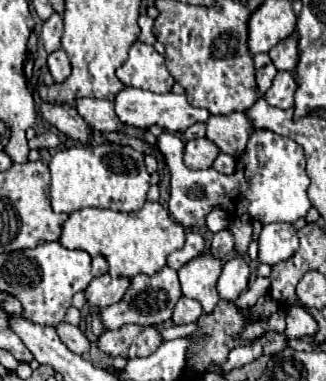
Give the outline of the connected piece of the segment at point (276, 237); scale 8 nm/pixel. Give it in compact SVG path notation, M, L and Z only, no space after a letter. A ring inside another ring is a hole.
M268 223L258 239L258 259L260 263L276 265L290 259L298 248L298 235L290 223Z

